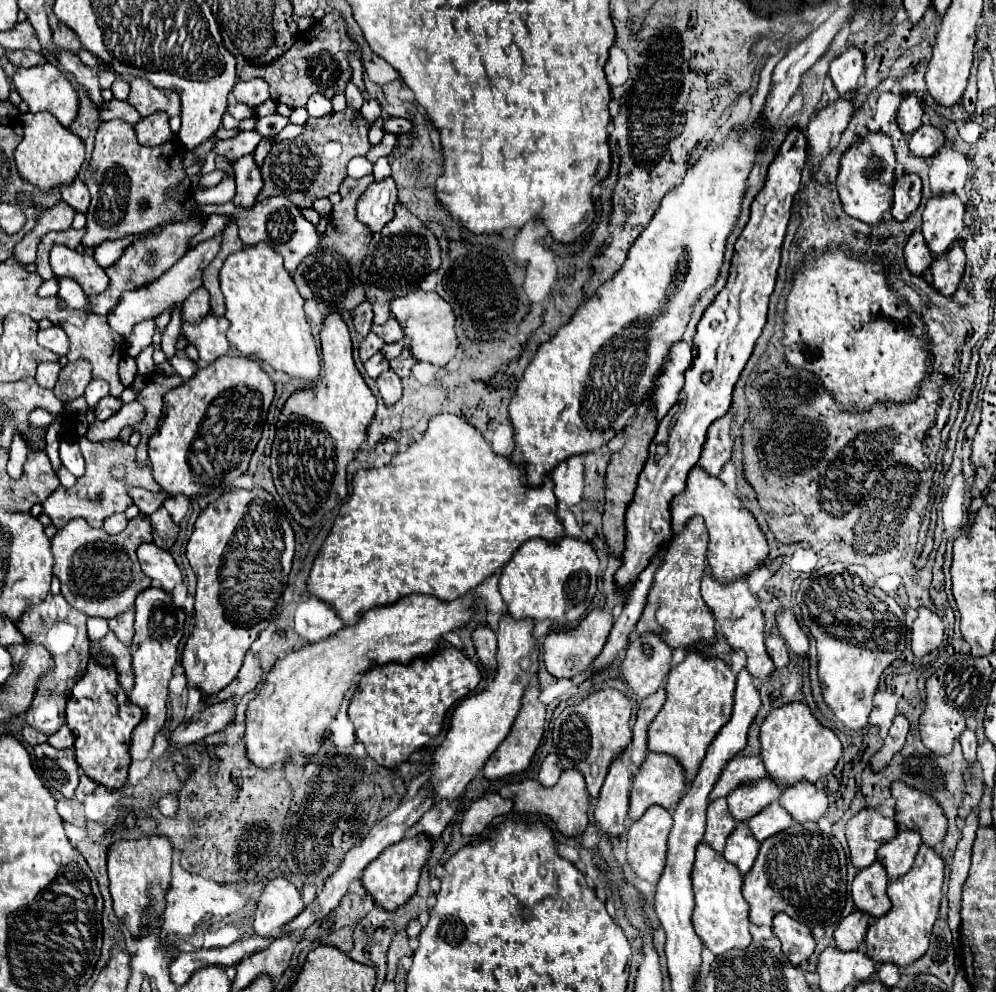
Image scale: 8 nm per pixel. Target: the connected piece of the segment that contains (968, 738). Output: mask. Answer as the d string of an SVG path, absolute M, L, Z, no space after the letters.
M966 730L962 736L960 736L960 744L962 744L962 750L964 750L964 760L966 760L966 766L968 770L974 766L976 762L976 748L978 748L978 742L976 742L976 736L972 730Z

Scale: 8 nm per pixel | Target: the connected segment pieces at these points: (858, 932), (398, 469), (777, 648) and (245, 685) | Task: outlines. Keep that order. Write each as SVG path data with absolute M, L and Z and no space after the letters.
M854 910L852 914L848 914L844 920L840 920L840 924L834 930L836 948L840 948L842 952L860 950L866 938L868 924L870 924L870 916L866 912Z
M442 414L442 416L434 416L430 422L428 422L428 430L424 434L422 440L414 442L412 446L408 446L406 452L400 452L392 458L390 464L382 466L382 468L370 468L370 470L358 470L352 478L352 494L350 498L340 506L340 512L334 520L334 526L340 526L340 530L334 530L326 542L322 544L314 564L312 564L312 570L310 570L310 576L308 576L308 582L306 582L306 588L312 596L320 598L322 602L330 604L334 608L336 614L340 614L340 620L346 624L346 626L352 626L358 622L358 618L374 608L374 606L388 606L388 604L394 604L396 600L408 596L408 594L432 594L440 600L456 600L464 594L468 594L472 588L476 588L478 584L482 584L482 580L490 574L494 574L498 568L502 568L506 562L510 562L512 554L530 538L546 538L546 540L554 540L558 536L564 534L564 528L560 524L560 520L556 518L556 496L554 496L554 484L552 484L552 478L548 478L544 482L544 486L538 486L538 488L526 488L524 484L524 472L516 466L510 464L508 458L502 458L502 456L496 456L490 448L490 444L482 438L482 434L470 426L464 418L460 416L454 416L454 414Z
M770 634L766 638L766 650L768 650L770 658L774 660L776 670L780 670L780 668L784 668L788 664L788 648L786 648L784 640L780 640L780 636Z
M246 654L244 658L244 664L238 672L238 676L232 680L232 684L228 684L226 688L222 688L216 696L210 696L206 698L208 704L218 704L220 700L228 700L228 698L242 698L246 692L254 690L258 686L262 678L262 670L260 670L260 662L254 654Z

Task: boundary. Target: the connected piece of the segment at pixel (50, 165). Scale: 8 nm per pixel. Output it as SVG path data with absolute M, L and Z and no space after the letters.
M28 112L28 114L24 114L22 126L24 126L24 138L14 152L20 176L38 184L42 190L48 190L54 184L60 186L60 184L72 182L78 176L78 170L84 162L84 142L74 132L64 128L48 112L36 112L36 114Z

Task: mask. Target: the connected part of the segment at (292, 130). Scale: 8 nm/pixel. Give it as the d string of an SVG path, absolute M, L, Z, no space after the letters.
M288 124L282 131L280 131L278 134L276 134L275 143L276 142L282 142L282 140L292 139L295 138L298 135L301 135L305 130L304 126L296 126L294 124Z

